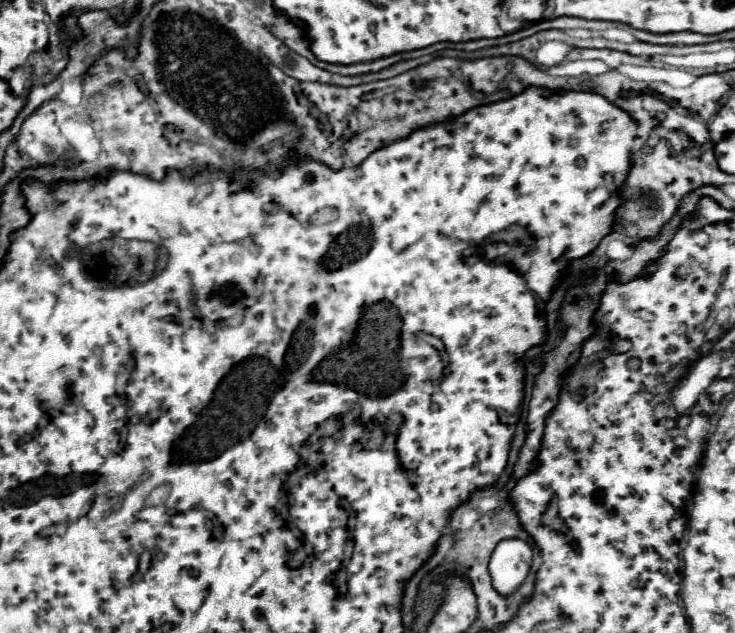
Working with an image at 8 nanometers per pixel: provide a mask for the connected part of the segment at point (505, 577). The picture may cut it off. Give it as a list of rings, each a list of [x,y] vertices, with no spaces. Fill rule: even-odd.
[[[501,541],[491,557],[489,571],[493,577],[493,587],[501,595],[513,593],[529,573],[533,551],[525,541]]]

